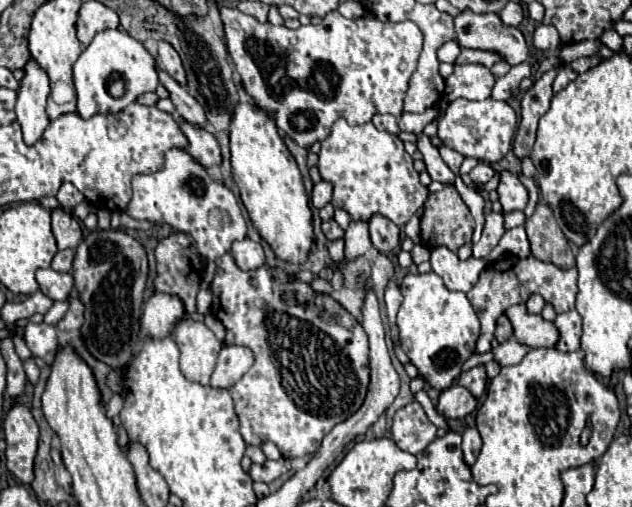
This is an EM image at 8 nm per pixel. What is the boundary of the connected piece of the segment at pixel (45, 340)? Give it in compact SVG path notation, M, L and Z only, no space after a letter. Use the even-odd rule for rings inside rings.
M29 323L25 327L25 341L27 347L31 347L35 357L45 359L47 355L53 355L59 349L59 341L57 341L57 329L53 325L47 323Z

